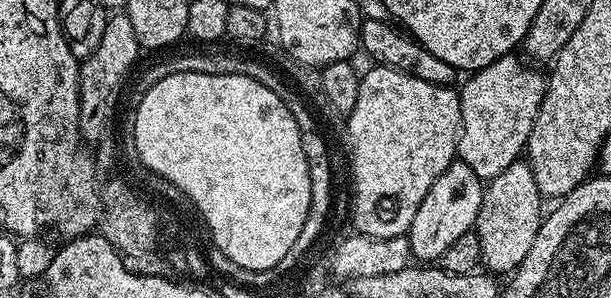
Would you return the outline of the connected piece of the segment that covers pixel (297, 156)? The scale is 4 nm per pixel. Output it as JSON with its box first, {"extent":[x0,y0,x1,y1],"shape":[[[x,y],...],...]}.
{"extent":[133,72,312,272],"shape":[[[209,72],[170,74],[162,78],[162,82],[154,82],[154,86],[146,90],[145,98],[137,107],[133,136],[142,164],[153,175],[168,180],[188,196],[189,202],[199,213],[204,228],[211,236],[212,243],[226,254],[226,258],[230,258],[230,262],[246,270],[261,272],[278,266],[278,262],[282,262],[282,258],[290,254],[290,248],[294,242],[298,242],[298,234],[302,234],[302,226],[308,217],[312,201],[312,183],[310,170],[306,166],[306,150],[302,150],[302,129],[298,126],[298,122],[294,122],[290,110],[286,110],[282,98],[278,98],[274,90],[266,90],[262,82],[238,74],[210,74]]]}

